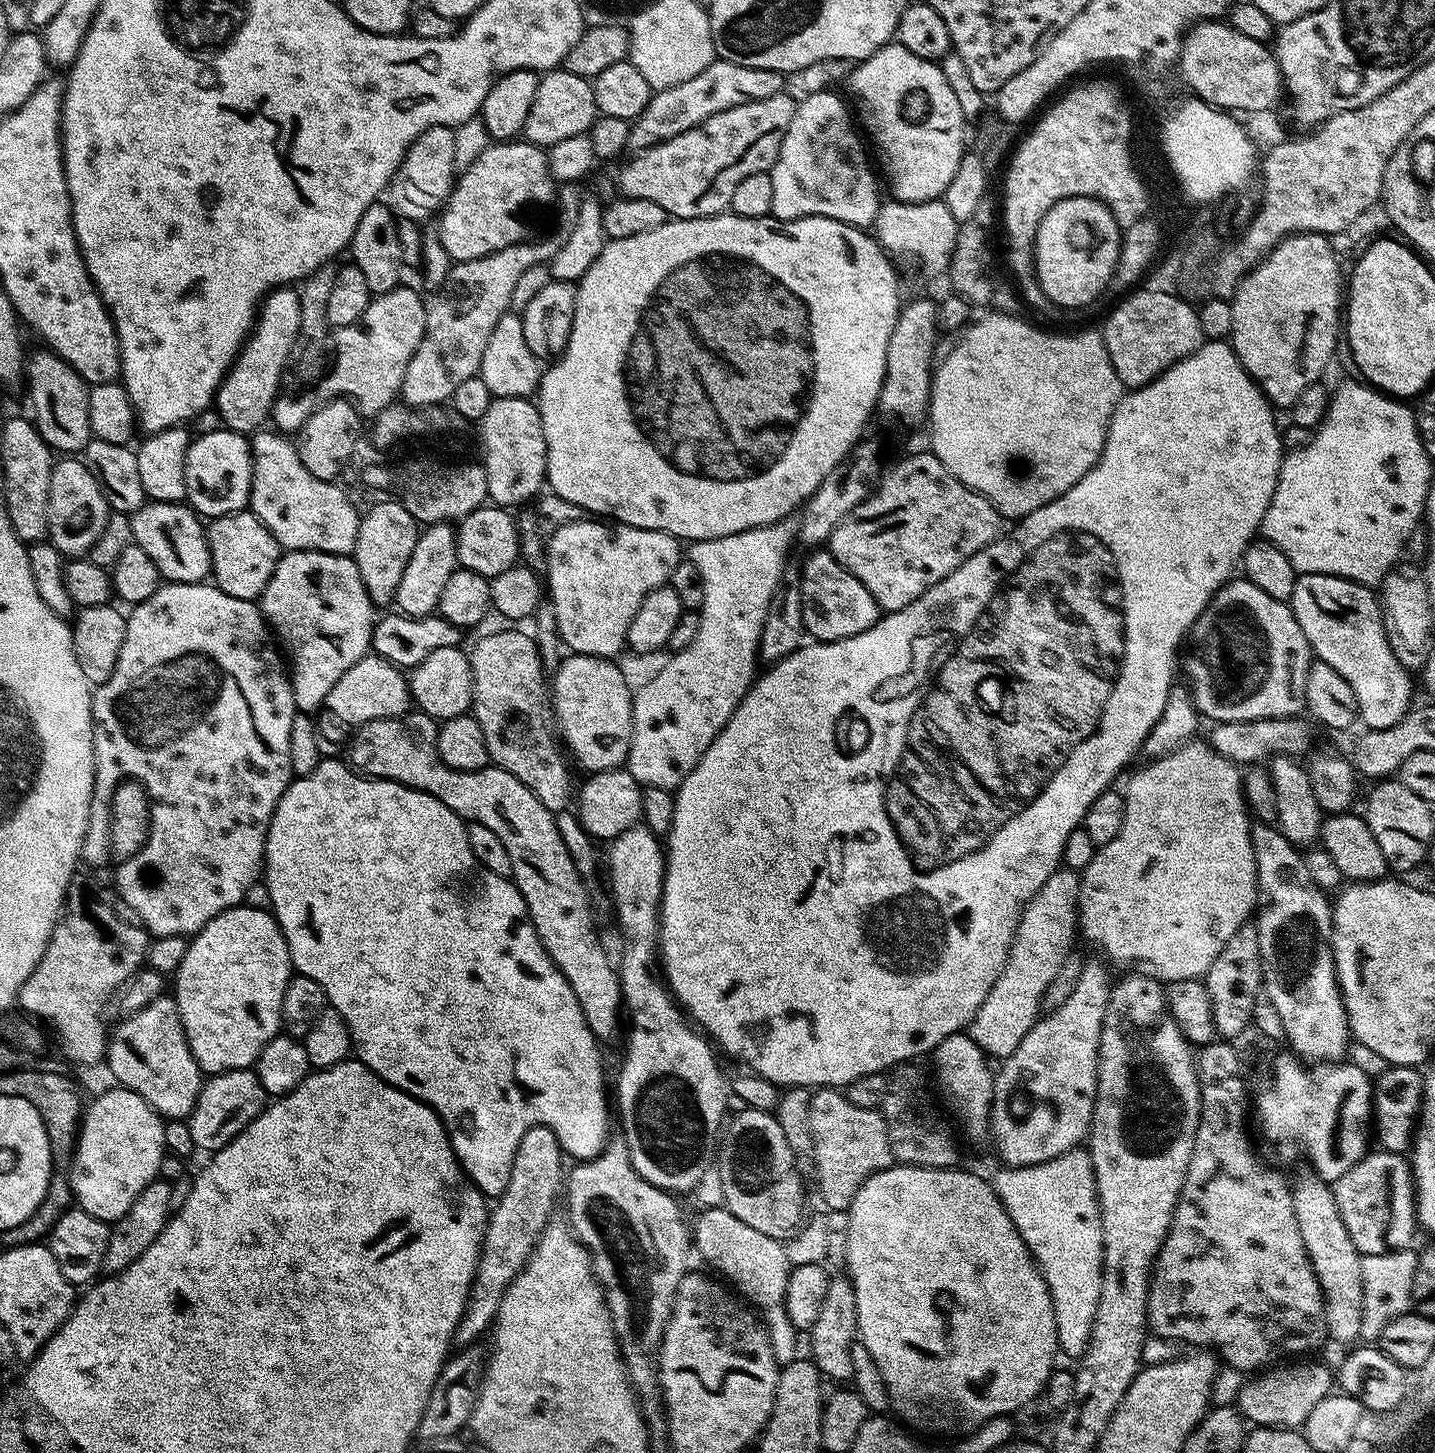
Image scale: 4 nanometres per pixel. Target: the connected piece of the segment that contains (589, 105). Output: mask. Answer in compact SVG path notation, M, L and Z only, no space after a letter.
M553 70L540 76L538 94L534 94L534 106L530 106L530 114L526 114L522 136L525 141L547 150L553 144L562 142L562 138L574 138L574 134L587 133L595 120L598 120L598 113L591 83L578 74Z

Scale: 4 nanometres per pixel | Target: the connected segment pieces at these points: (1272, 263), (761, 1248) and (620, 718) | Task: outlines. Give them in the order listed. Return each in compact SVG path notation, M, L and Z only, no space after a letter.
M1319 232L1287 236L1240 281L1230 297L1234 314L1232 349L1236 351L1238 362L1242 362L1248 375L1277 409L1291 409L1298 394L1323 377L1320 375L1327 370L1336 352L1336 339L1342 336L1342 276L1340 280L1340 264L1332 243Z
M722 1206L710 1208L697 1218L696 1224L693 1223L692 1226L692 1240L695 1251L697 1248L706 1261L722 1272L748 1299L757 1305L754 1306L760 1311L762 1322L768 1330L768 1336L771 1338L771 1350L777 1365L783 1366L796 1360L799 1355L799 1333L798 1329L790 1322L785 1306L786 1282L792 1266L787 1258L783 1243L770 1238L769 1235L759 1233L758 1230L748 1226Z
M568 654L560 661L550 680L550 696L556 699L556 716L564 731L563 743L568 743L567 751L576 755L576 760L589 773L605 772L607 768L619 768L628 759L632 741L632 697L633 689L628 689L628 680L622 669L611 659L603 656L577 656Z

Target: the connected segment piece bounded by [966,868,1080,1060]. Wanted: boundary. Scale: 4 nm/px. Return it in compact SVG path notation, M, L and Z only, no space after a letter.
M1060 868L1029 902L1016 927L1003 974L987 994L966 1032L971 1040L993 1059L1012 1056L1040 1018L1041 1000L1047 986L1073 951L1074 934L1079 923L1080 876L1073 869Z

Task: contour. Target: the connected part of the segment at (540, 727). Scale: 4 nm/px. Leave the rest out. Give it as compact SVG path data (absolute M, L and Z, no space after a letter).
M492 632L470 648L470 659L470 712L478 726L482 726L482 734L486 734L491 763L514 774L514 778L518 778L518 782L522 782L522 786L526 786L526 790L546 806L546 810L554 814L569 811L574 800L574 784L572 788L572 776L564 761L565 753L558 740L556 745L544 717L546 671L533 637L528 632Z

